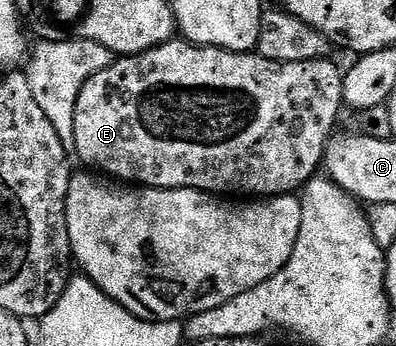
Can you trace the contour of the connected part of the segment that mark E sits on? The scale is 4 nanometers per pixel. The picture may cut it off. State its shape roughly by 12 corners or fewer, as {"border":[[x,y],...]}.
{"border":[[186,41],[81,89],[78,162],[274,197],[344,110],[330,58]]}

